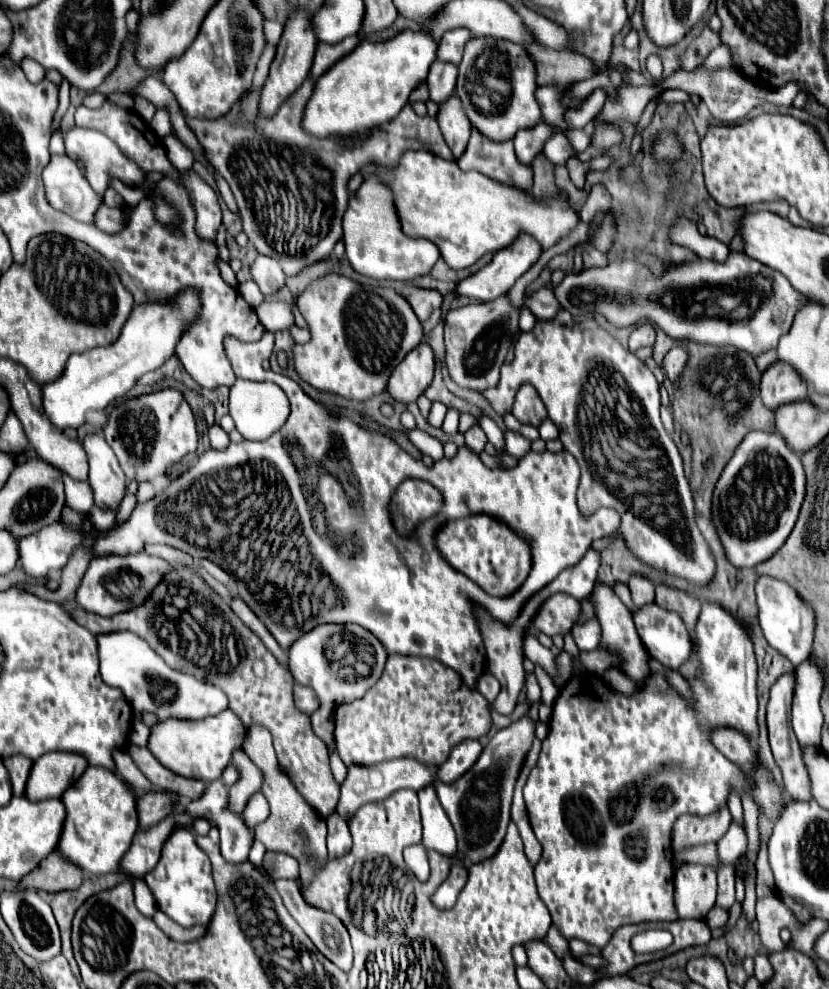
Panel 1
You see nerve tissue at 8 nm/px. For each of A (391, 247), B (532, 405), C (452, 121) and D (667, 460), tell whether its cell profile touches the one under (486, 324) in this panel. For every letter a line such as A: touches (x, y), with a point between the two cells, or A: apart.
A: apart
B: apart
C: apart
D: touches (499, 378)

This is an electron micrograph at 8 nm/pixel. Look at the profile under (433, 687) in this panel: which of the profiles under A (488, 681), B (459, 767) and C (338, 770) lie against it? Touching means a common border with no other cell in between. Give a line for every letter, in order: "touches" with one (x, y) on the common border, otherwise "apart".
A: touches (483, 696)
B: touches (456, 746)
C: touches (341, 759)

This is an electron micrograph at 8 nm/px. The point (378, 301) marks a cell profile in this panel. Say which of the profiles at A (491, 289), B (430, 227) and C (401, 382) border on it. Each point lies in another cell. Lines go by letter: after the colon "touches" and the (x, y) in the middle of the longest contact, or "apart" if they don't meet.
A: apart
B: apart
C: touches (398, 363)

